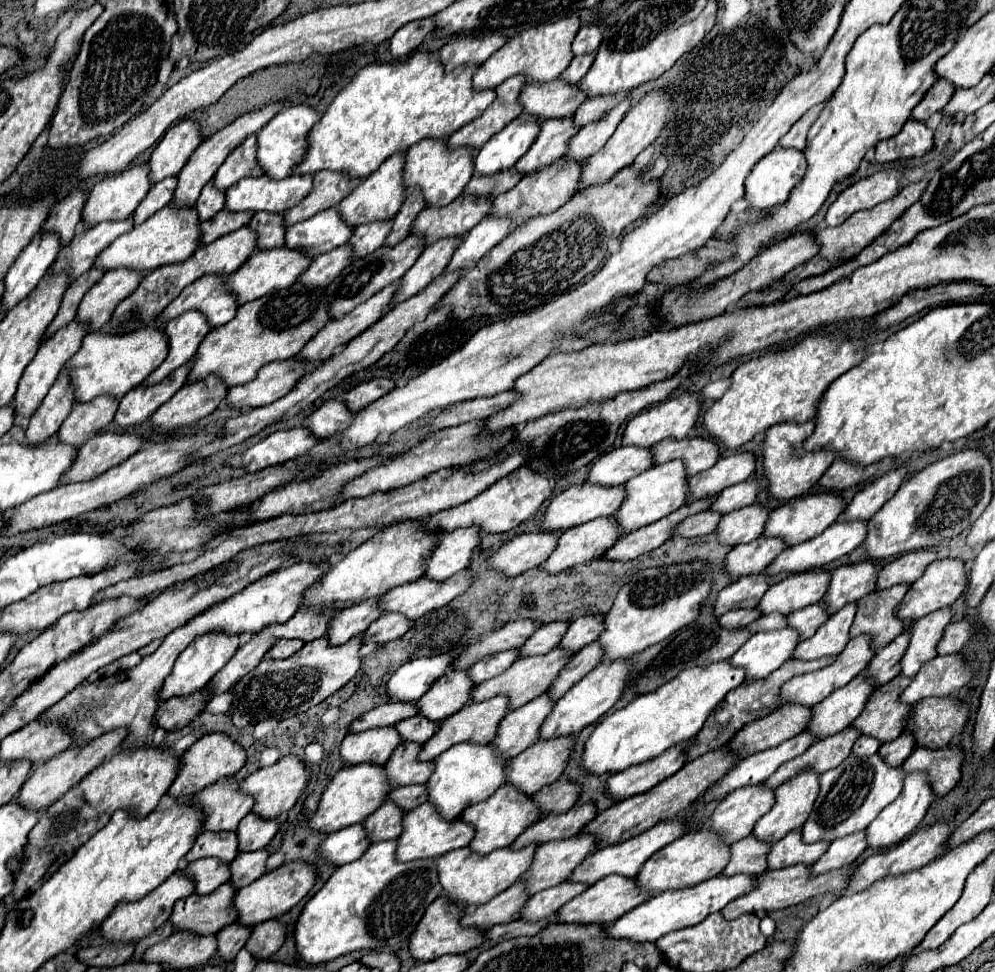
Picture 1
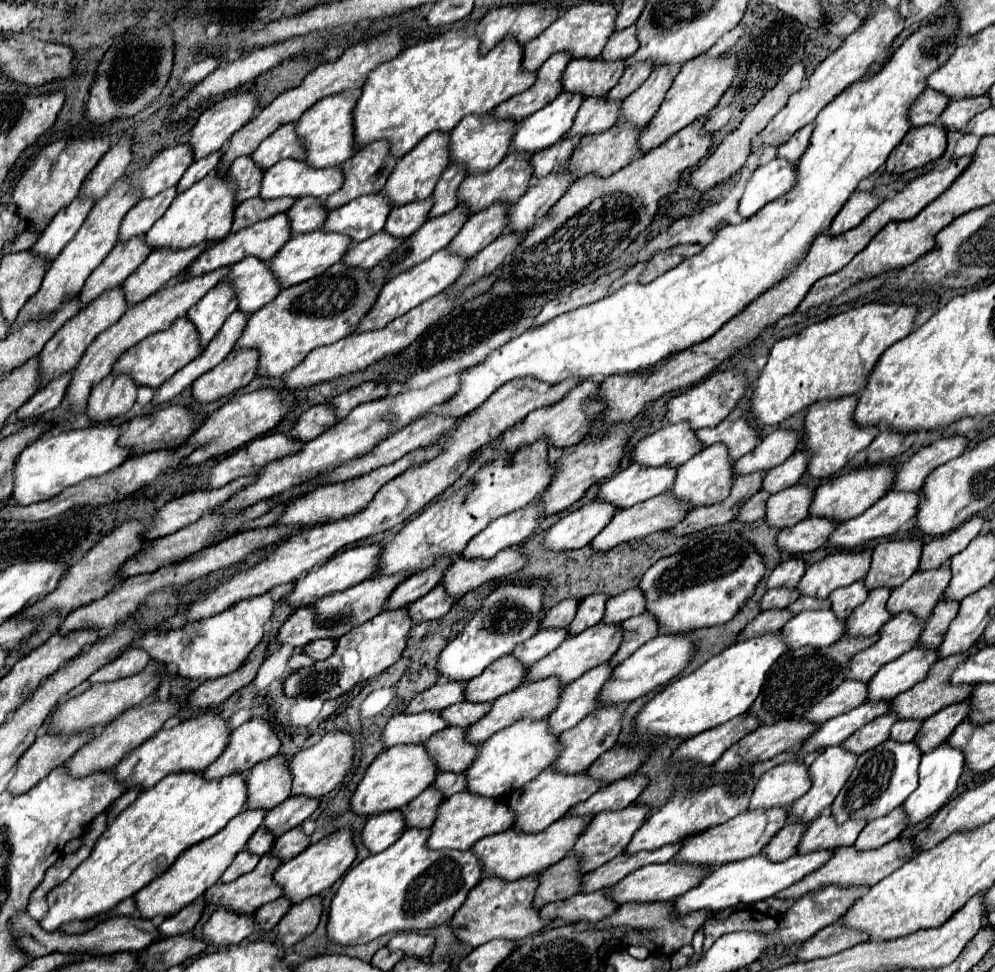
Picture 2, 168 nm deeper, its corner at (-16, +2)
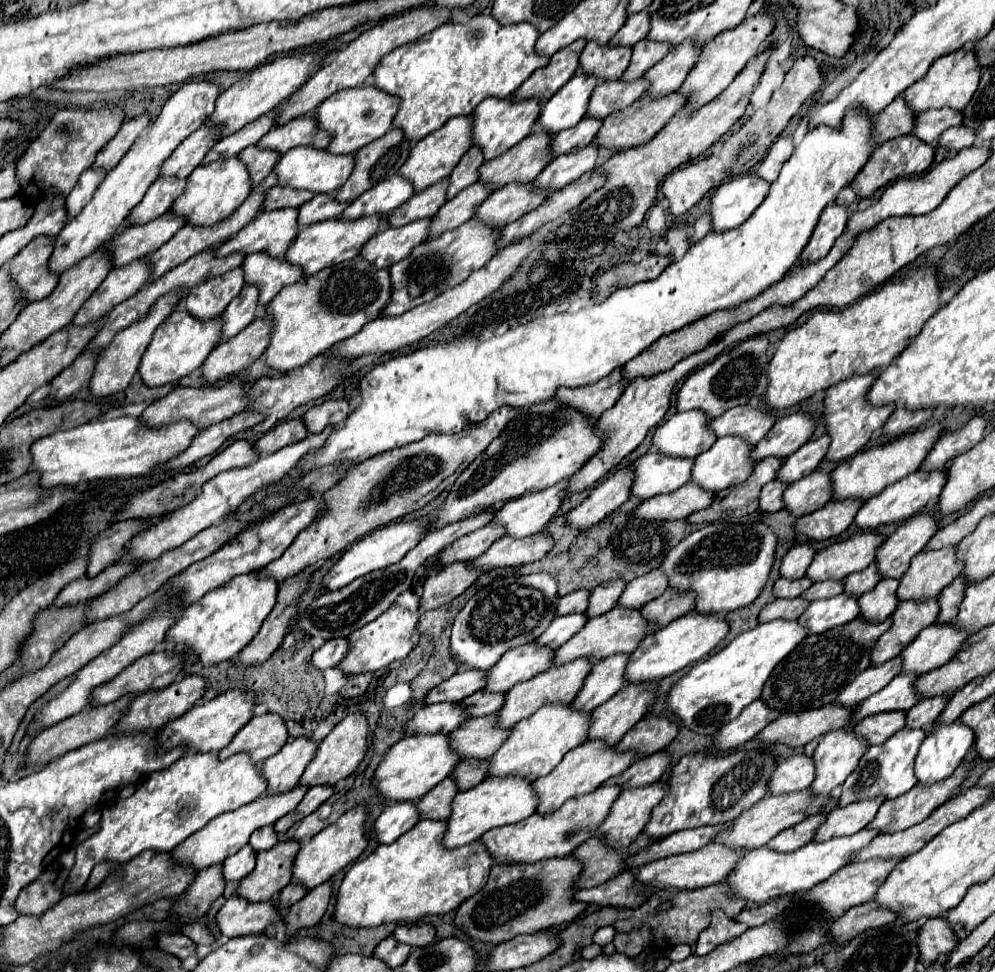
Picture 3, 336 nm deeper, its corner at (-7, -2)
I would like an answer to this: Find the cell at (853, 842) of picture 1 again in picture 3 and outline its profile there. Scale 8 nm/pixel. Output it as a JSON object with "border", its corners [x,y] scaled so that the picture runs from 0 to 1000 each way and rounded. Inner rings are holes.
{"border":[[[978,769],[978,771],[974,773],[974,777],[968,781],[968,785],[960,791],[960,795],[958,795],[956,799],[948,801],[948,806],[936,806],[936,808],[922,806],[916,814],[912,814],[910,818],[904,818],[904,822],[891,822],[891,824],[885,828],[881,841],[873,847],[873,853],[883,853],[885,857],[899,857],[899,855],[904,855],[904,853],[912,853],[912,851],[916,851],[916,849],[922,849],[924,845],[928,845],[930,841],[934,841],[944,828],[948,828],[948,826],[968,808],[968,803],[970,803],[974,791],[978,789],[980,779],[982,779],[982,773],[980,773],[980,769]]]}

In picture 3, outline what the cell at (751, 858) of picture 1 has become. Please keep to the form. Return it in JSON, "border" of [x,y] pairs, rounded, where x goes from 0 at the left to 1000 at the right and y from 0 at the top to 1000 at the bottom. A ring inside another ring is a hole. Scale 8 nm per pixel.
{"border":[[[827,836],[815,838],[809,845],[805,845],[803,849],[793,851],[793,853],[785,855],[783,859],[779,859],[779,863],[775,863],[775,867],[771,867],[771,869],[779,876],[785,876],[785,878],[799,876],[799,873],[803,873],[803,871],[817,865],[819,855],[823,853],[823,849],[829,847],[829,843],[831,843],[831,838],[827,838]]]}

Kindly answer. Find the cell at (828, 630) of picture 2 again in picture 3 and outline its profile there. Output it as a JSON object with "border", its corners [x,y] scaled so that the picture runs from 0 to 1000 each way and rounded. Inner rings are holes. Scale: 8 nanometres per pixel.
{"border":[[[845,610],[833,616],[821,616],[813,622],[813,627],[803,635],[807,643],[813,645],[813,653],[833,649],[835,645],[849,643],[863,633],[861,614]]]}

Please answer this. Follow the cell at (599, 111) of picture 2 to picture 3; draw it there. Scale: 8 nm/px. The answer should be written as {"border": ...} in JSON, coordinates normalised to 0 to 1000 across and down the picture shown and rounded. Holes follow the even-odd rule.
{"border":[[[624,81],[602,85],[594,98],[592,118],[600,122],[608,122],[614,114],[622,114],[624,110],[632,110],[638,102],[642,102],[650,94],[650,81],[638,81],[634,85],[626,85]]]}

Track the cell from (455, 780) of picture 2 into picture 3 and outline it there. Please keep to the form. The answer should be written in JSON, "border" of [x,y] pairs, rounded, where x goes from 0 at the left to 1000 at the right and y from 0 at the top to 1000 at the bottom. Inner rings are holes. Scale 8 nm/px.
{"border":[[[465,781],[457,793],[455,793],[455,801],[459,803],[463,814],[475,812],[477,808],[481,808],[491,793],[491,781]]]}

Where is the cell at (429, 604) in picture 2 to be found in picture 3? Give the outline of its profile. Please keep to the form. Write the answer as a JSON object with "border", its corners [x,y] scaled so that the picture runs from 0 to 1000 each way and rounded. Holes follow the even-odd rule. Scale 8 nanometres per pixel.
{"border":[[[473,577],[453,579],[441,590],[427,596],[423,606],[423,627],[439,627],[441,622],[453,620],[459,612],[463,612],[479,594],[487,587],[479,587]]]}

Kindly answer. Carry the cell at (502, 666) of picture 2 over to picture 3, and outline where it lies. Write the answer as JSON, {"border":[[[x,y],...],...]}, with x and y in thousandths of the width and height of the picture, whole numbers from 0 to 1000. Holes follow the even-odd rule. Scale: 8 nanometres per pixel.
{"border":[[[528,662],[518,666],[506,674],[506,678],[491,688],[491,703],[489,711],[504,711],[510,713],[518,703],[530,701],[536,694],[550,690],[556,684],[558,670],[550,664]]]}

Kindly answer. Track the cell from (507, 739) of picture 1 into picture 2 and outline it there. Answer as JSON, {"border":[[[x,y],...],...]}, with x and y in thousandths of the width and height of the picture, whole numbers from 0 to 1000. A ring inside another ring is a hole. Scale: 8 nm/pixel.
{"border":[[[605,682],[603,686],[591,690],[589,694],[567,707],[561,719],[561,727],[549,738],[551,750],[557,756],[563,756],[565,752],[577,748],[591,734],[595,734],[599,729],[601,711],[609,703],[613,692],[615,686],[611,686],[611,682]]]}

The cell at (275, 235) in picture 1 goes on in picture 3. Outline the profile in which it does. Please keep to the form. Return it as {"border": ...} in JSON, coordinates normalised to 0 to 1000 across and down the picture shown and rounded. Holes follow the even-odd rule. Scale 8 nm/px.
{"border":[[[337,199],[317,201],[311,209],[307,209],[305,213],[301,213],[301,231],[303,231],[303,234],[309,234],[309,231],[319,229],[319,227],[337,225],[337,223],[341,223],[349,213],[351,213],[351,209],[339,207],[339,205],[337,205]]]}

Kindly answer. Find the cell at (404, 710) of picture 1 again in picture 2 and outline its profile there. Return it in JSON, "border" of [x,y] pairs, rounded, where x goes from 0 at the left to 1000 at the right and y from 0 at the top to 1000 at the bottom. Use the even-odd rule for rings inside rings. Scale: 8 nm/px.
{"border":[[[446,701],[444,705],[434,705],[432,709],[420,713],[404,734],[414,736],[414,734],[424,734],[424,731],[444,731],[456,723],[466,721],[466,709],[464,703],[450,703]]]}

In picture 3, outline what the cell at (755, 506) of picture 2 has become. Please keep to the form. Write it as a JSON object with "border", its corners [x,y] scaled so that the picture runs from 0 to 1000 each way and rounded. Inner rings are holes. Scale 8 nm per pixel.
{"border":[[[777,493],[775,497],[771,497],[771,499],[765,503],[763,522],[765,522],[767,526],[773,526],[773,528],[787,524],[787,520],[789,520],[789,517],[787,517],[787,505],[789,505],[791,501],[793,501],[793,499],[787,497],[787,495],[783,495],[783,493]]]}

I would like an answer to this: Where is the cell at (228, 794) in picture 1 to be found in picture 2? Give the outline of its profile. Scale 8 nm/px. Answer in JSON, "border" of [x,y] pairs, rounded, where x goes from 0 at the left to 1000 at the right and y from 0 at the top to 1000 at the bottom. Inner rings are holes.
{"border":[[[277,777],[251,791],[247,797],[249,824],[247,832],[273,832],[291,818],[293,799],[289,797],[287,783]]]}

